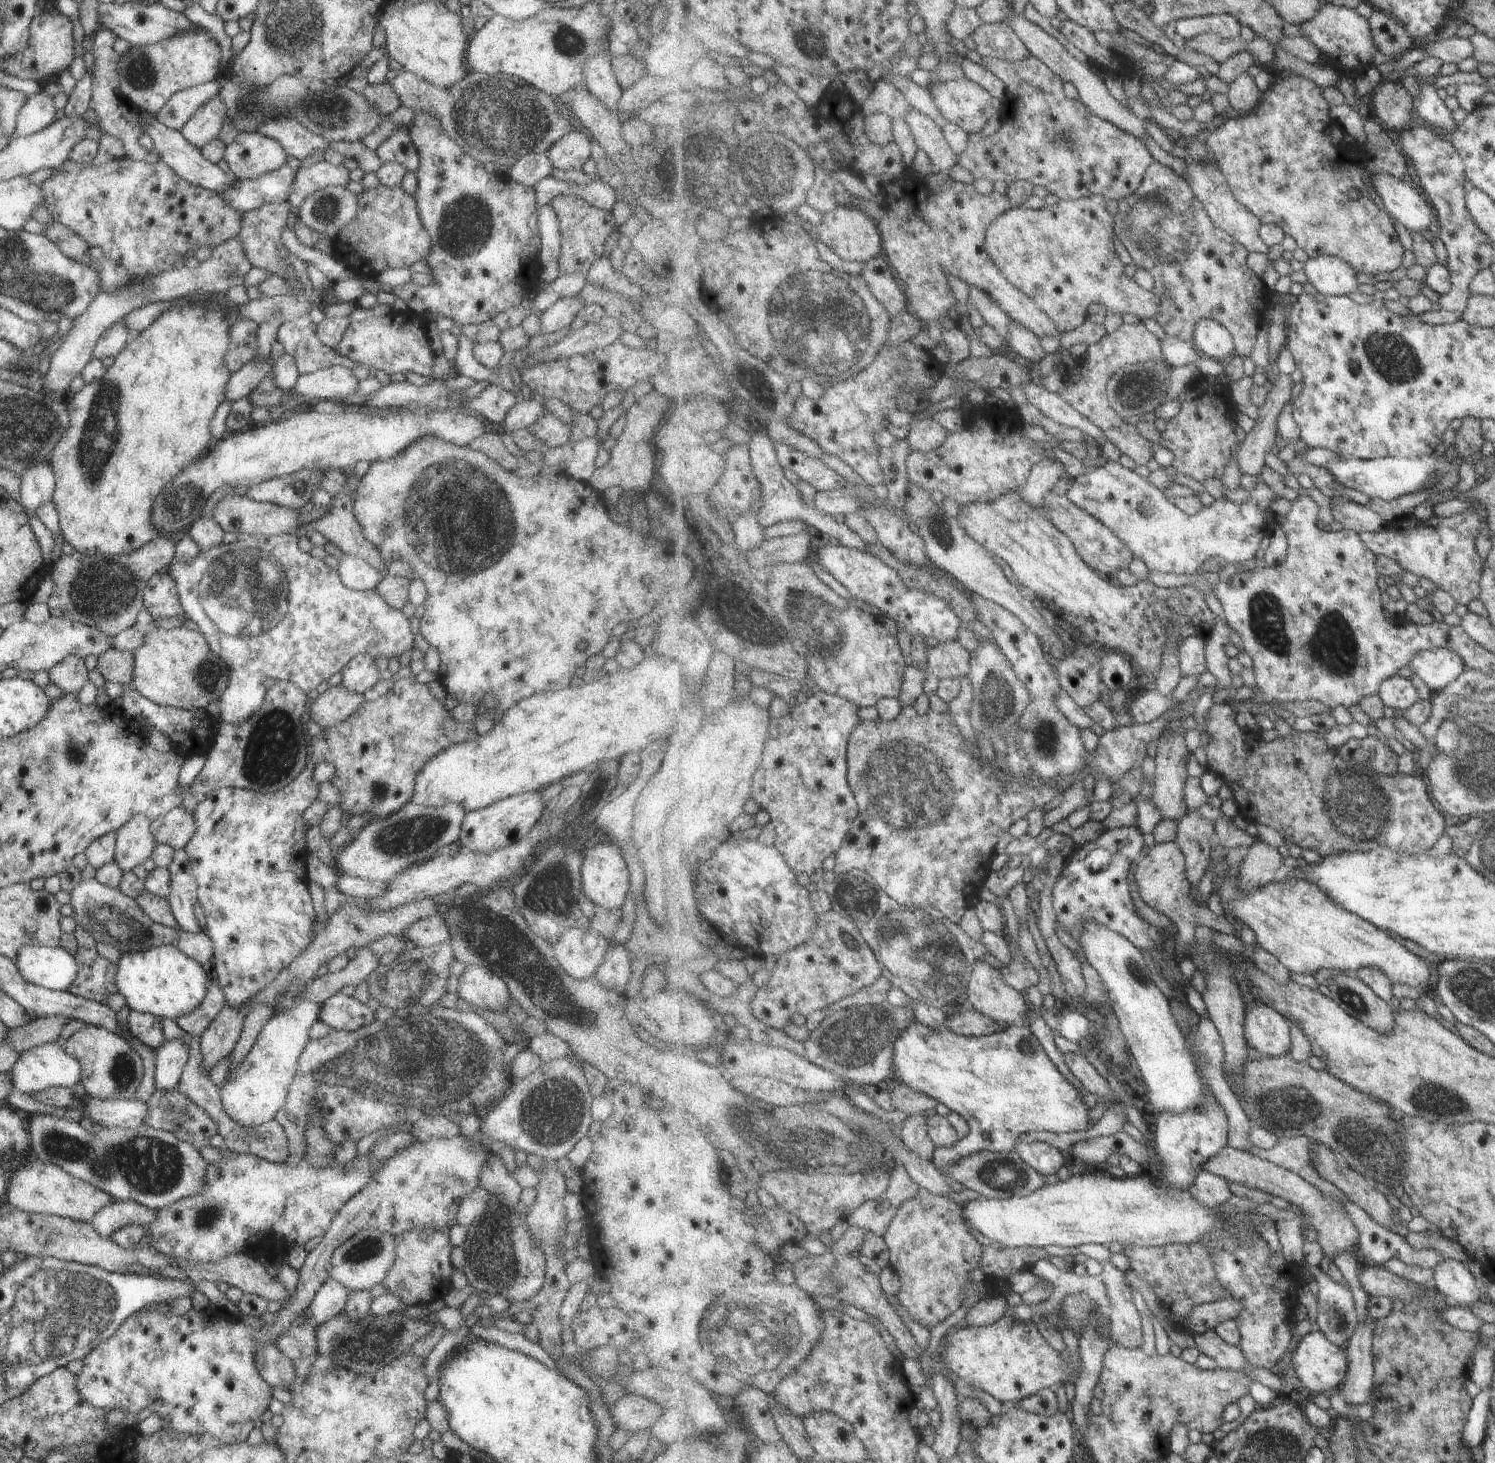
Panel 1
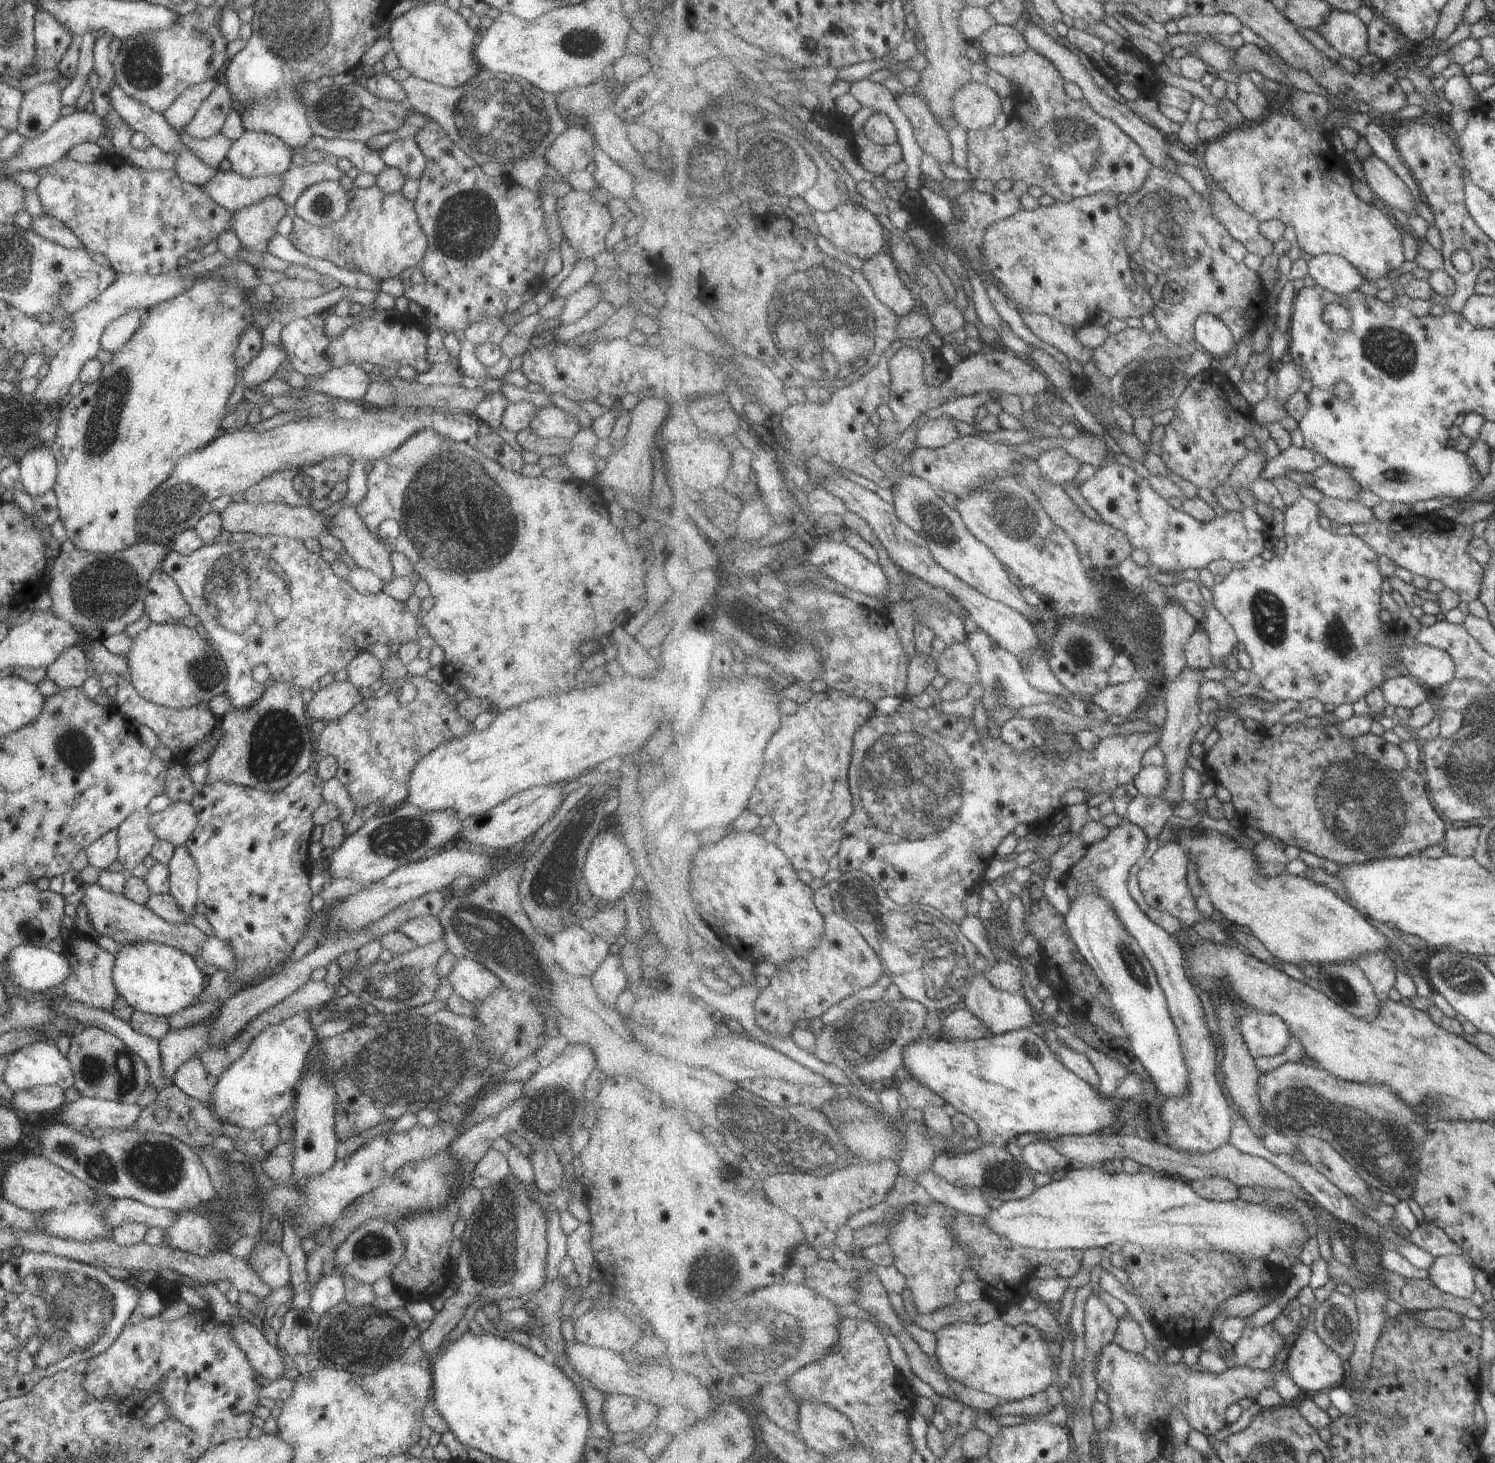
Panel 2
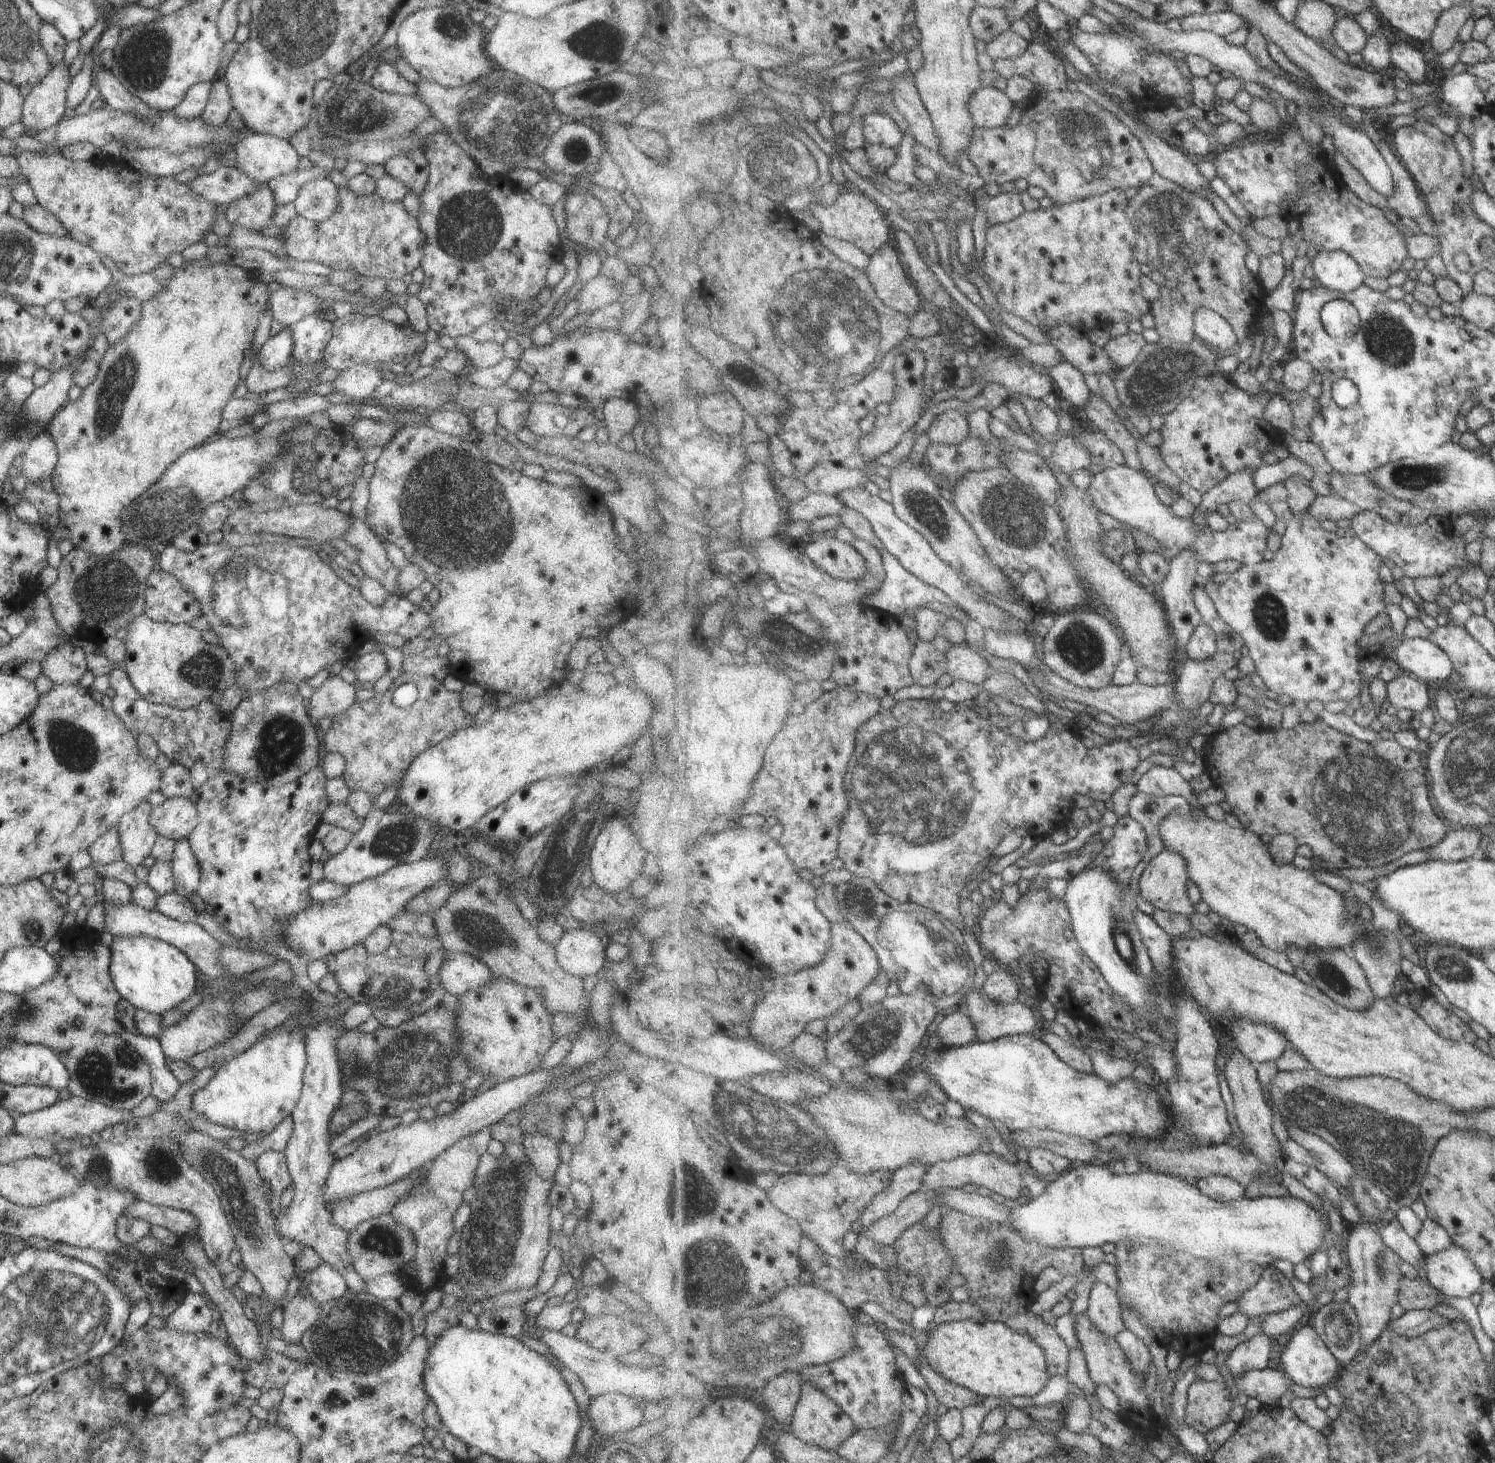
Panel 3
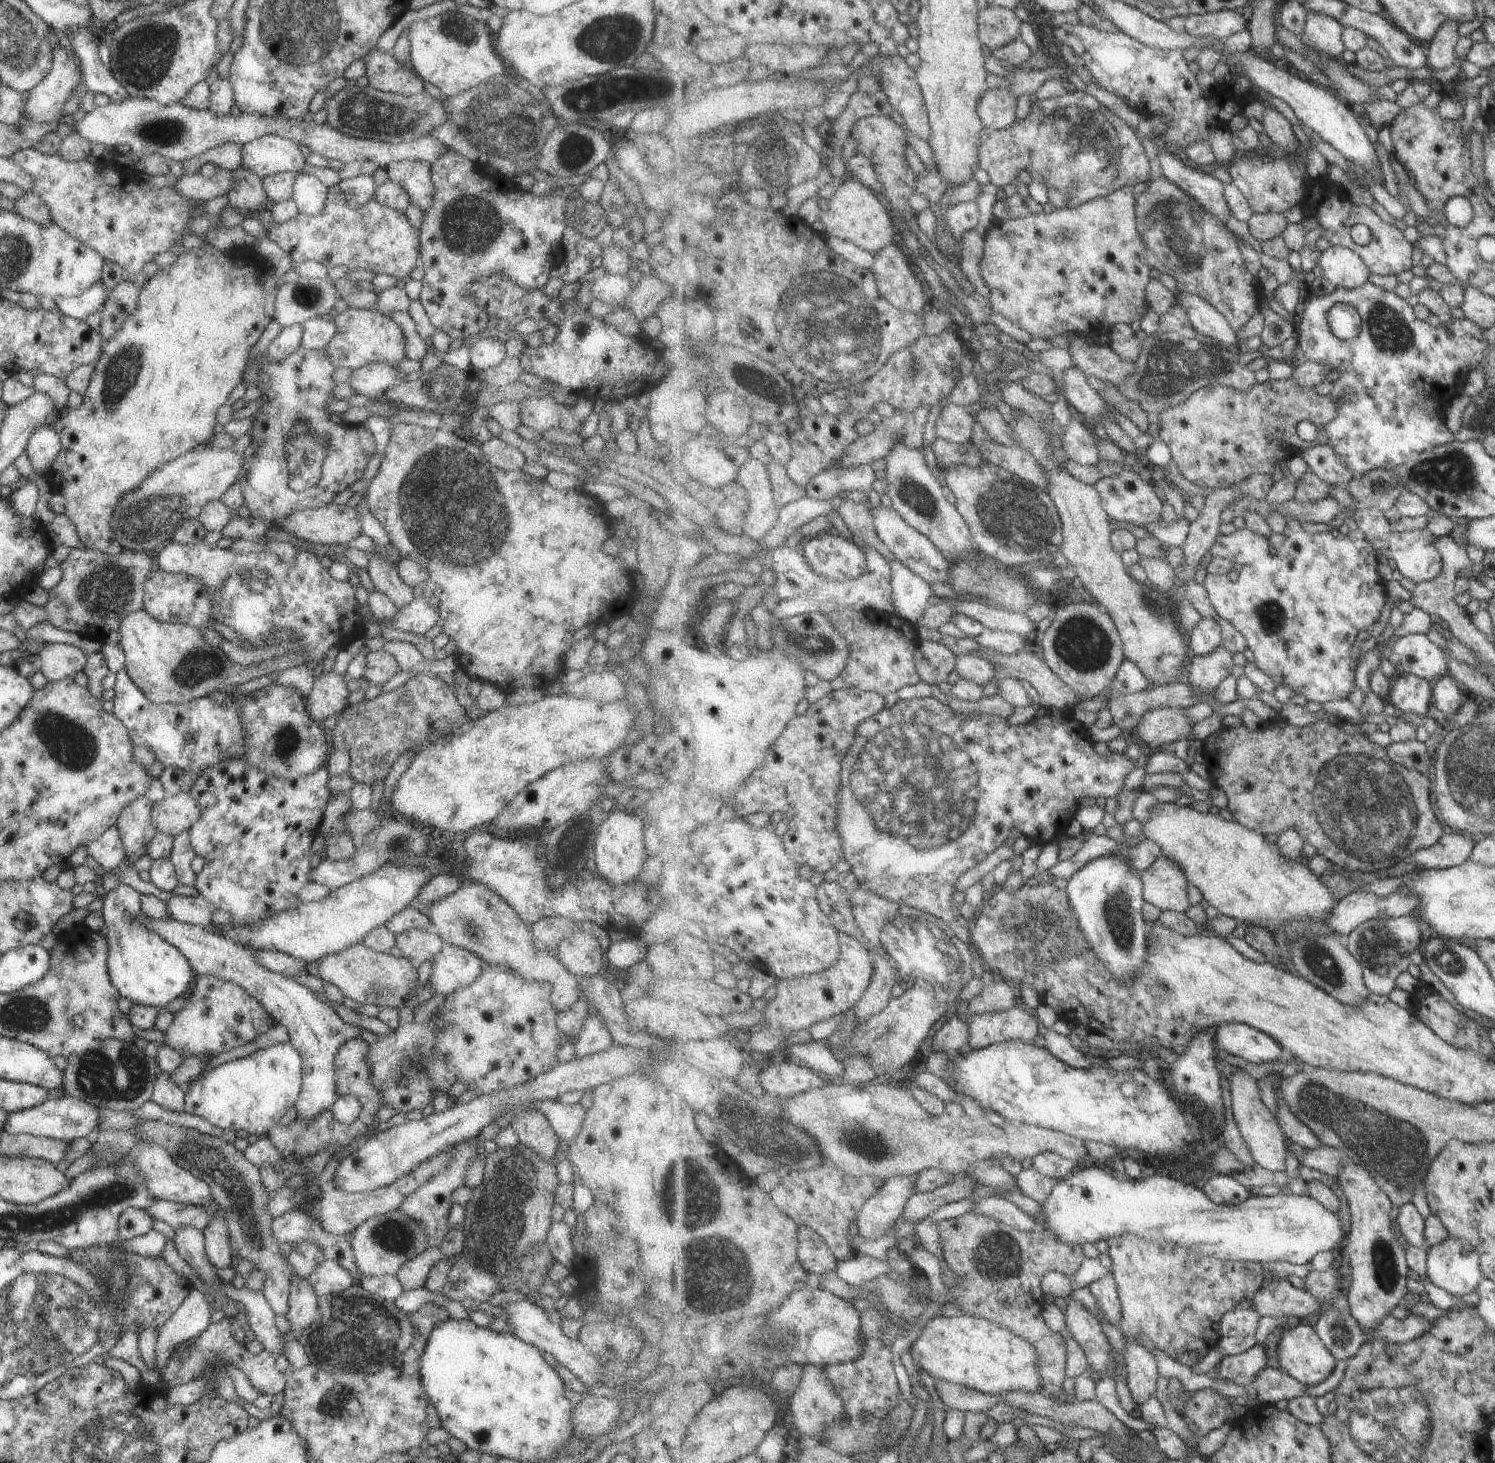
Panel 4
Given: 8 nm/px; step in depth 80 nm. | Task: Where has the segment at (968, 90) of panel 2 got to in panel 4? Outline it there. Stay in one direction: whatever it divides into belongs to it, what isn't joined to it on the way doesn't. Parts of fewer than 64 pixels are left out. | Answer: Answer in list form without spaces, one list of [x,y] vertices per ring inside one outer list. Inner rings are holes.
[[[990,89],[981,100],[979,113],[987,127],[1007,129],[1018,120],[1018,97],[1010,89]]]

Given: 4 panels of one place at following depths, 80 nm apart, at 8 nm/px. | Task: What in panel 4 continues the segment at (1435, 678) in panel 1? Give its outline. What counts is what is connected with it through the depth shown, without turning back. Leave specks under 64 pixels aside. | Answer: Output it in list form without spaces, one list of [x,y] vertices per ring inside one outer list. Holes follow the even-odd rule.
[[[1414,633],[1399,638],[1389,660],[1398,674],[1410,673],[1428,680],[1438,680],[1450,674],[1446,656],[1448,654],[1425,633]]]

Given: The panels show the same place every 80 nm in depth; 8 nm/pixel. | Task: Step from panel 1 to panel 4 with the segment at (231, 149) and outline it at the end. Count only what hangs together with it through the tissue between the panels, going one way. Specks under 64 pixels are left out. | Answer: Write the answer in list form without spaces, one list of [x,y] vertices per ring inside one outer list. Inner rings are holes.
[[[264,135],[260,138],[251,140],[241,147],[242,166],[252,170],[261,179],[265,176],[293,172],[302,172],[304,168],[305,157],[300,151],[300,145],[292,139],[284,138],[278,135]]]

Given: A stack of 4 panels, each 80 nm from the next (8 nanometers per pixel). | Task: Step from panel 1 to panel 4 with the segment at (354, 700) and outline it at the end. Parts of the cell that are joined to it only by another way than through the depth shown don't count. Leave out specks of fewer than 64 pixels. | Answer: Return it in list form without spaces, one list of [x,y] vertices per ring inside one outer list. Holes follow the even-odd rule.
[[[334,671],[316,674],[310,693],[304,697],[308,712],[315,721],[322,722],[348,706],[351,692],[343,677]]]

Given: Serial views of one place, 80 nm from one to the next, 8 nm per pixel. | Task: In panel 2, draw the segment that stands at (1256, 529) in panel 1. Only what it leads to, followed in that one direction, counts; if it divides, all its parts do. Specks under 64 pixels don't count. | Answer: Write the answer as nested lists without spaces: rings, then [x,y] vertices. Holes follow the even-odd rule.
[[[1111,463],[1107,467],[1097,471],[1091,479],[1088,479],[1080,490],[1089,504],[1102,516],[1104,522],[1108,522],[1122,529],[1131,538],[1135,548],[1141,548],[1150,556],[1150,562],[1163,572],[1180,572],[1190,568],[1206,568],[1214,560],[1228,559],[1236,567],[1251,565],[1254,558],[1264,554],[1264,541],[1271,536],[1273,527],[1264,522],[1264,518],[1254,510],[1245,508],[1243,511],[1228,511],[1225,517],[1218,517],[1208,523],[1200,522],[1185,511],[1176,510],[1168,499],[1162,498],[1152,486],[1150,480],[1144,478],[1139,472],[1128,465]]]

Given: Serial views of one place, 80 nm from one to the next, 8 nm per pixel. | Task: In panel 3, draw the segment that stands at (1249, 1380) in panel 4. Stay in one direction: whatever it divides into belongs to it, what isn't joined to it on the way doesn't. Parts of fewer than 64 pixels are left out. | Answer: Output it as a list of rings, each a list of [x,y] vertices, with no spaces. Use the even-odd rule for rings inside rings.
[[[1259,1333],[1251,1340],[1240,1344],[1225,1363],[1234,1378],[1241,1379],[1250,1371],[1265,1369],[1272,1362],[1273,1337]]]

